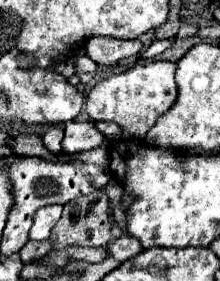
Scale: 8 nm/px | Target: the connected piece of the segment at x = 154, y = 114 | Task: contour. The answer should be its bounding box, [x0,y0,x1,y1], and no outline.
[86,61,176,137]

